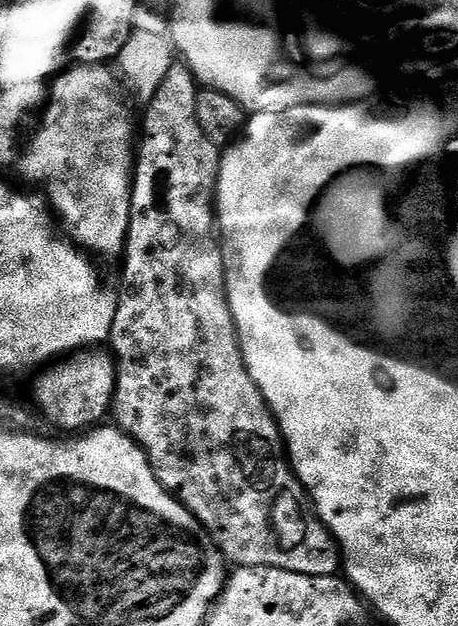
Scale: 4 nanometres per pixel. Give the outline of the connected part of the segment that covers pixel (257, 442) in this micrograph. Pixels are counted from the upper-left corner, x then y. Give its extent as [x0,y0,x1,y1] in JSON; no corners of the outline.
[110,64,342,576]

